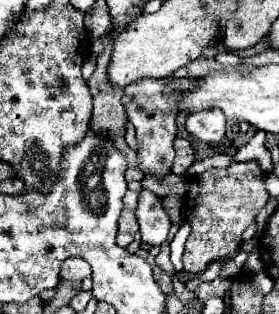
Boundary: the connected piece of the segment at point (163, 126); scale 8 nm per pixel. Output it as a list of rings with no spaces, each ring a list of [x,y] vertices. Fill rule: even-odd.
[[[143,78],[139,82],[129,84],[123,90],[123,106],[127,112],[129,122],[137,130],[137,158],[139,158],[139,168],[143,176],[155,176],[163,180],[165,176],[171,174],[171,164],[175,158],[173,150],[173,140],[177,134],[175,126],[175,100],[171,98],[173,88],[167,86],[165,78],[155,80],[155,78]]]

